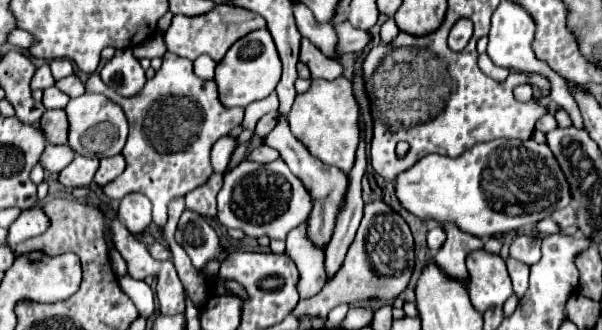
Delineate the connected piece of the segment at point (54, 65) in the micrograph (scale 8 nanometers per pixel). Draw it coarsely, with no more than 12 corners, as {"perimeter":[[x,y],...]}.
{"perimeter":[[68,59],[50,61],[56,81],[74,73]]}

